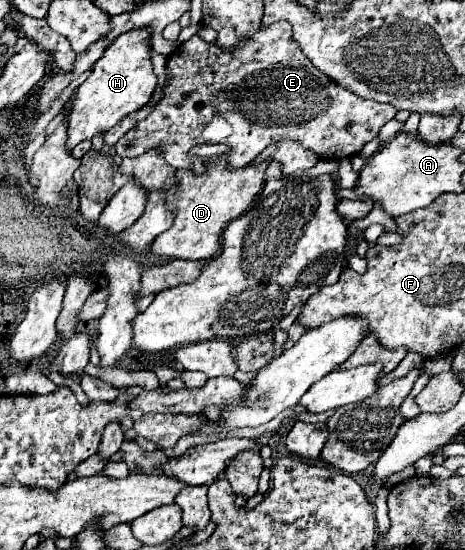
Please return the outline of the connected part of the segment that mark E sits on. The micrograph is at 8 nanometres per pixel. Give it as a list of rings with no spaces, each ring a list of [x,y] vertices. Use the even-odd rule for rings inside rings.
[[[278,21],[270,27],[262,27],[254,33],[242,49],[222,51],[214,43],[202,41],[198,35],[176,47],[166,67],[172,73],[172,79],[166,87],[164,99],[154,107],[154,111],[136,127],[134,141],[152,141],[154,145],[162,145],[162,155],[170,161],[172,167],[192,169],[202,175],[204,163],[190,159],[190,149],[202,143],[226,143],[232,151],[228,155],[230,169],[246,167],[252,163],[268,145],[278,143],[282,139],[300,141],[306,149],[314,151],[322,159],[340,161],[344,157],[354,157],[362,151],[362,147],[372,141],[384,123],[394,119],[398,113],[394,107],[374,101],[364,101],[352,91],[340,87],[330,81],[322,71],[318,71],[310,59],[304,57],[300,45],[292,39],[292,29],[288,21]]]

